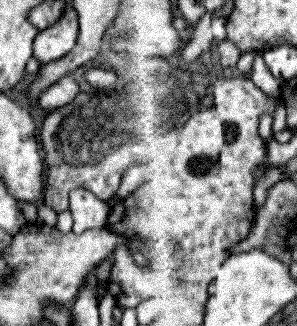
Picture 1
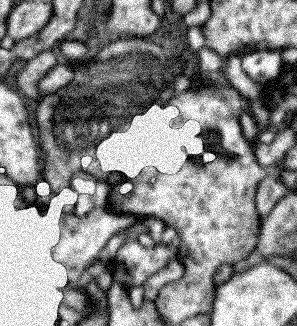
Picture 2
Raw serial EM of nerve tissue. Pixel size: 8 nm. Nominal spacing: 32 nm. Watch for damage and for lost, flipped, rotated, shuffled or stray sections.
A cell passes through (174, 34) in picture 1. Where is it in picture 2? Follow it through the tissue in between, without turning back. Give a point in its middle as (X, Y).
(131, 14)

